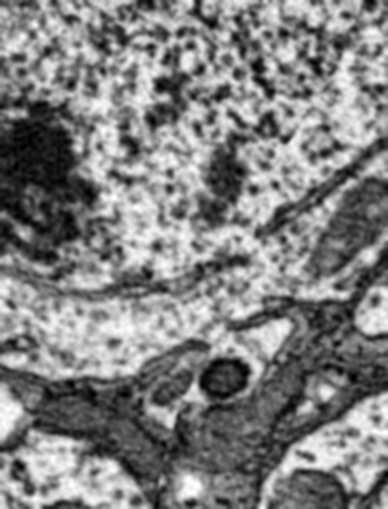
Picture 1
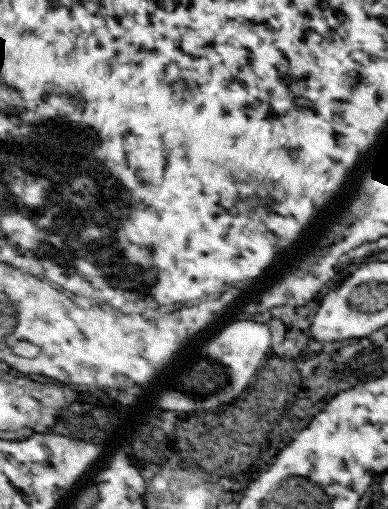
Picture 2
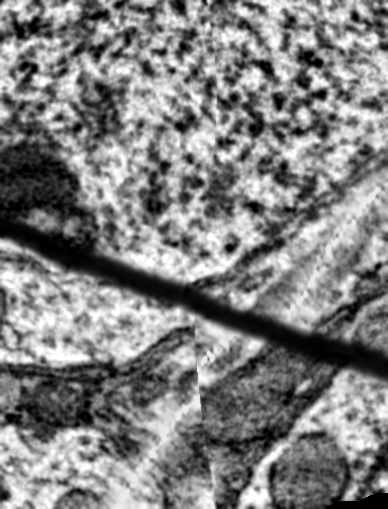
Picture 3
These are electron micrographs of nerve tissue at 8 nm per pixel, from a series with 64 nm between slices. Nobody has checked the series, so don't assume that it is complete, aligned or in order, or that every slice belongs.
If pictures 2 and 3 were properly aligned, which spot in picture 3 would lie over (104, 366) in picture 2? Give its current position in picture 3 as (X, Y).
(77, 342)

